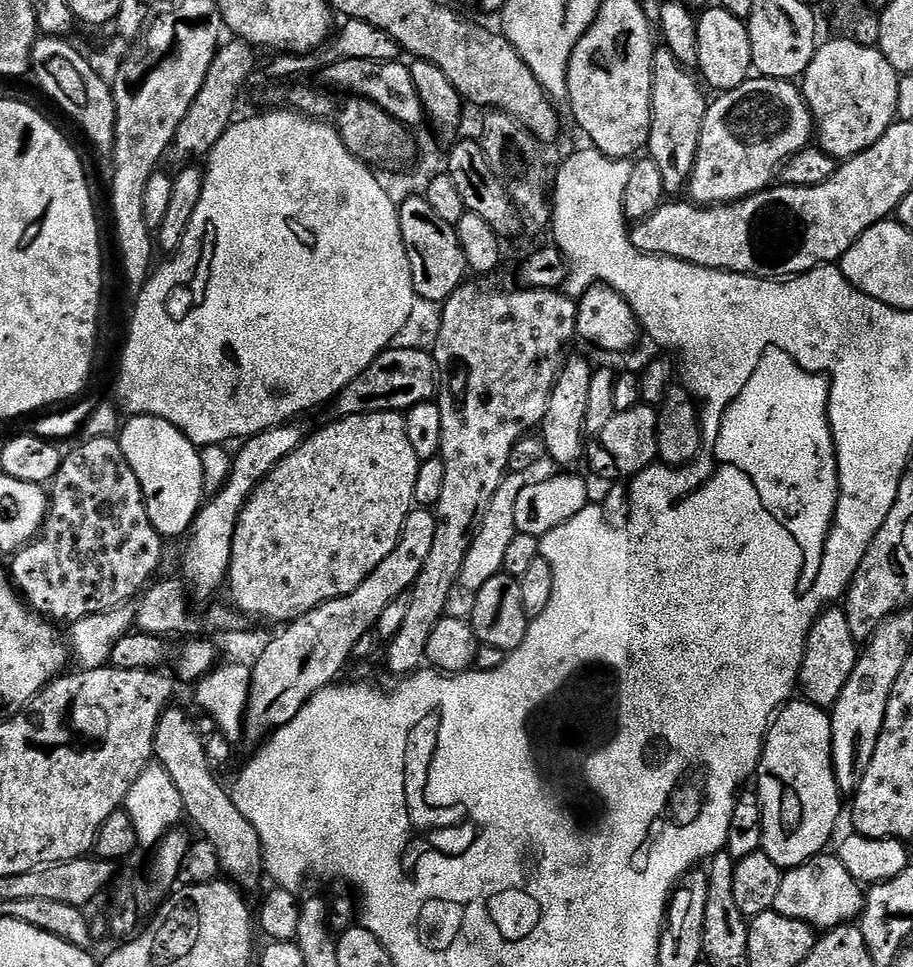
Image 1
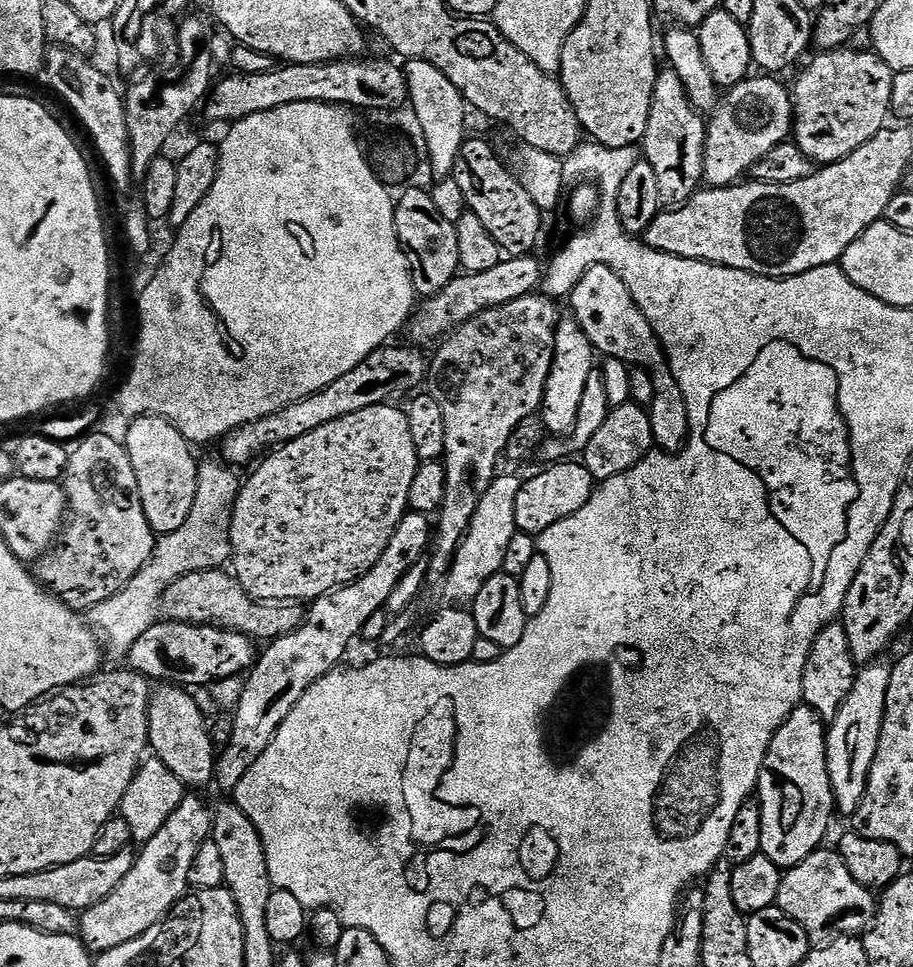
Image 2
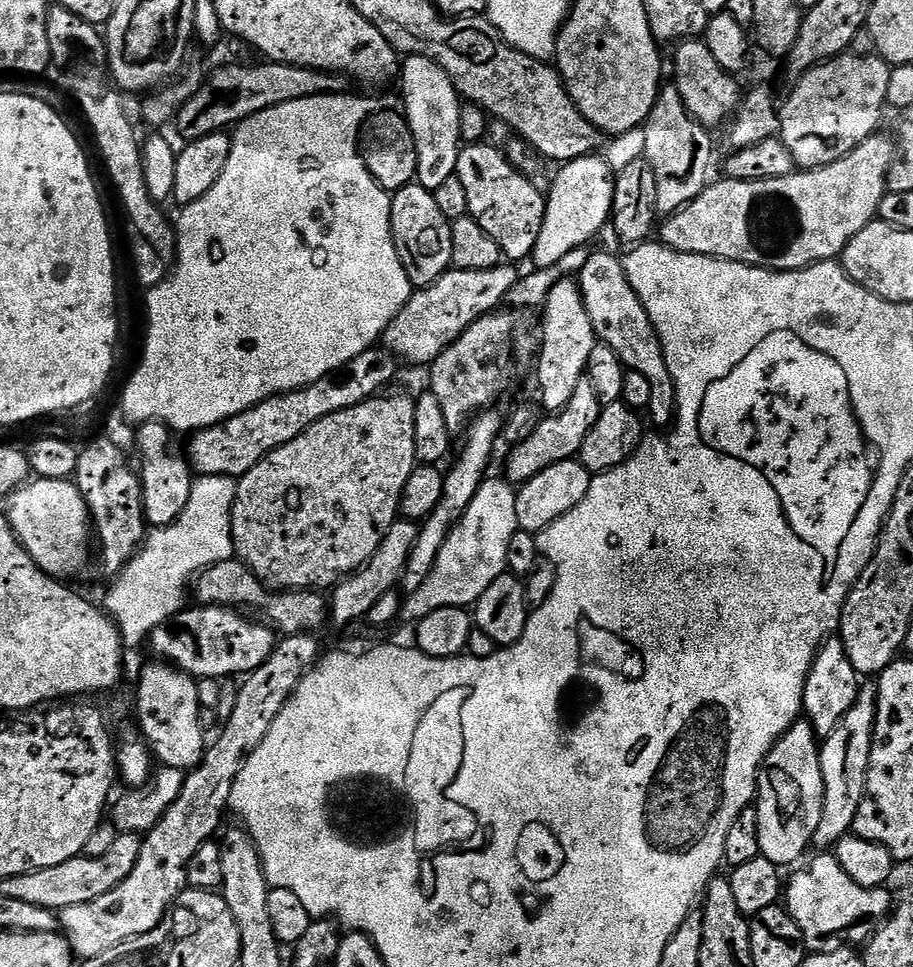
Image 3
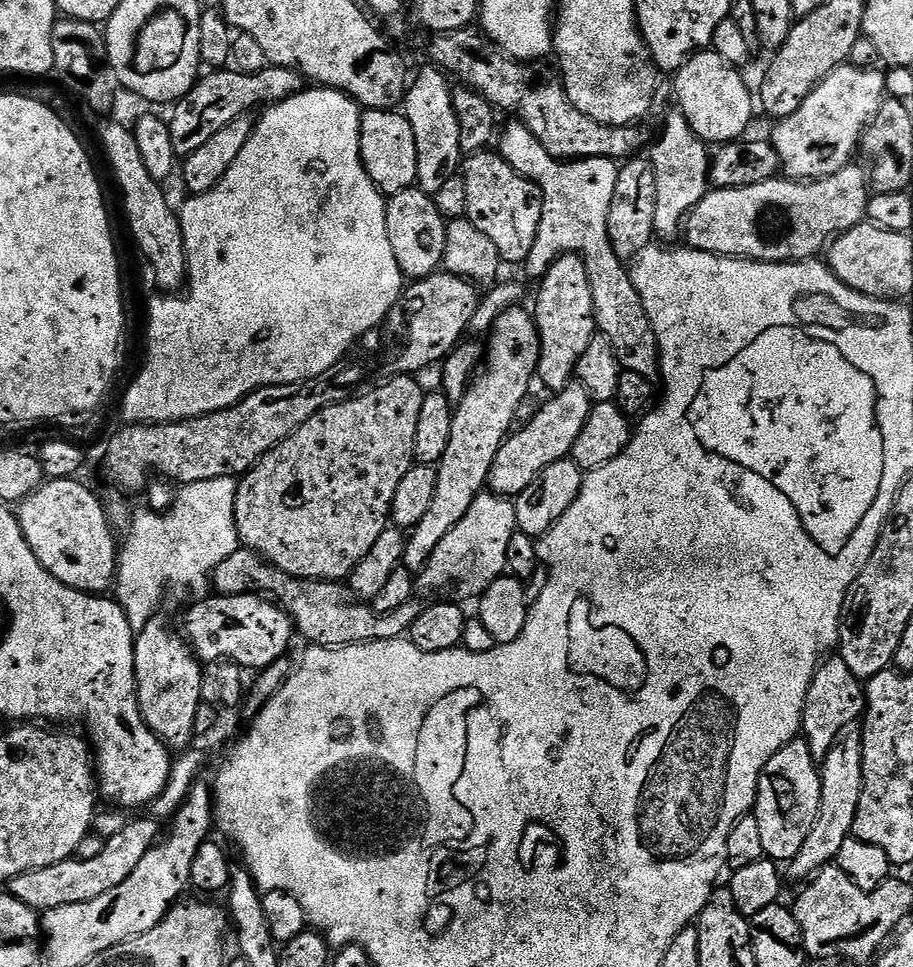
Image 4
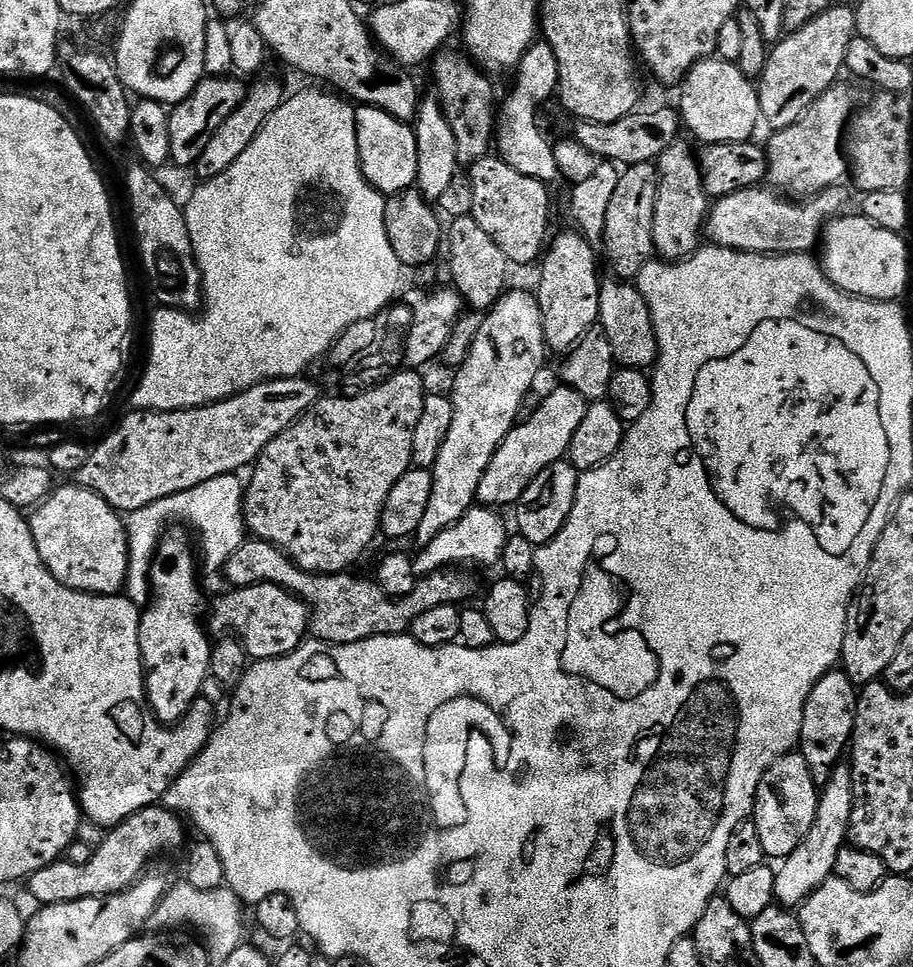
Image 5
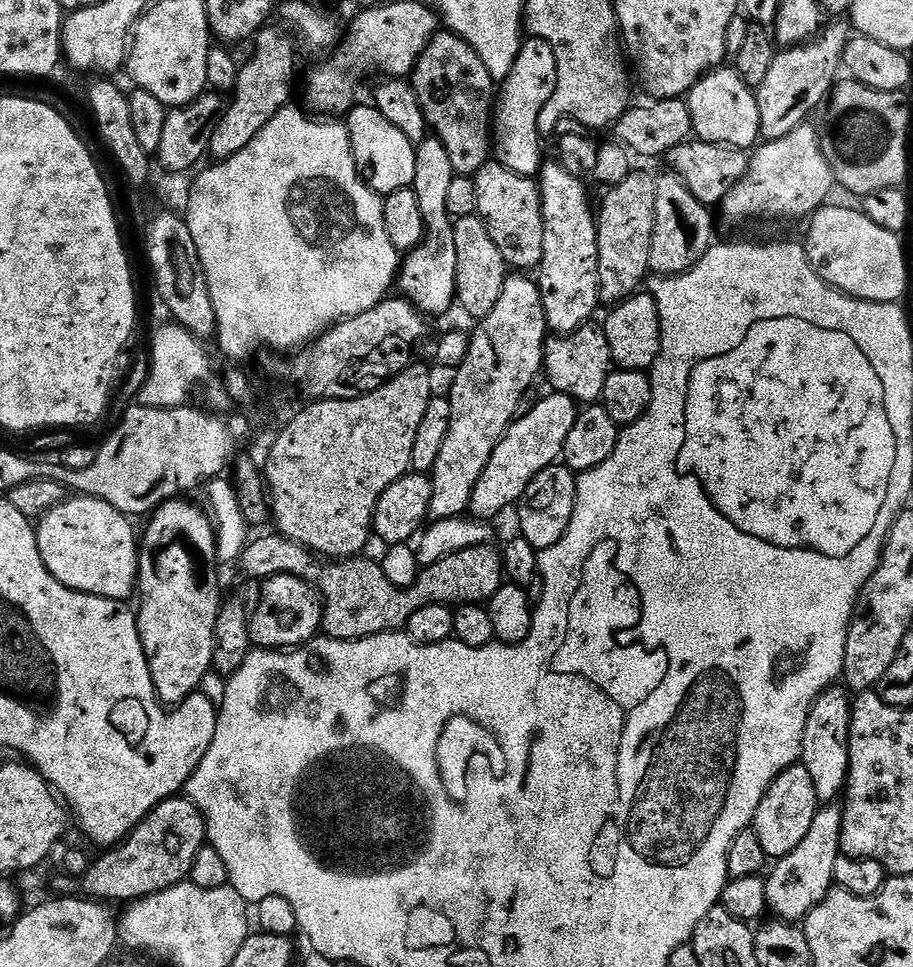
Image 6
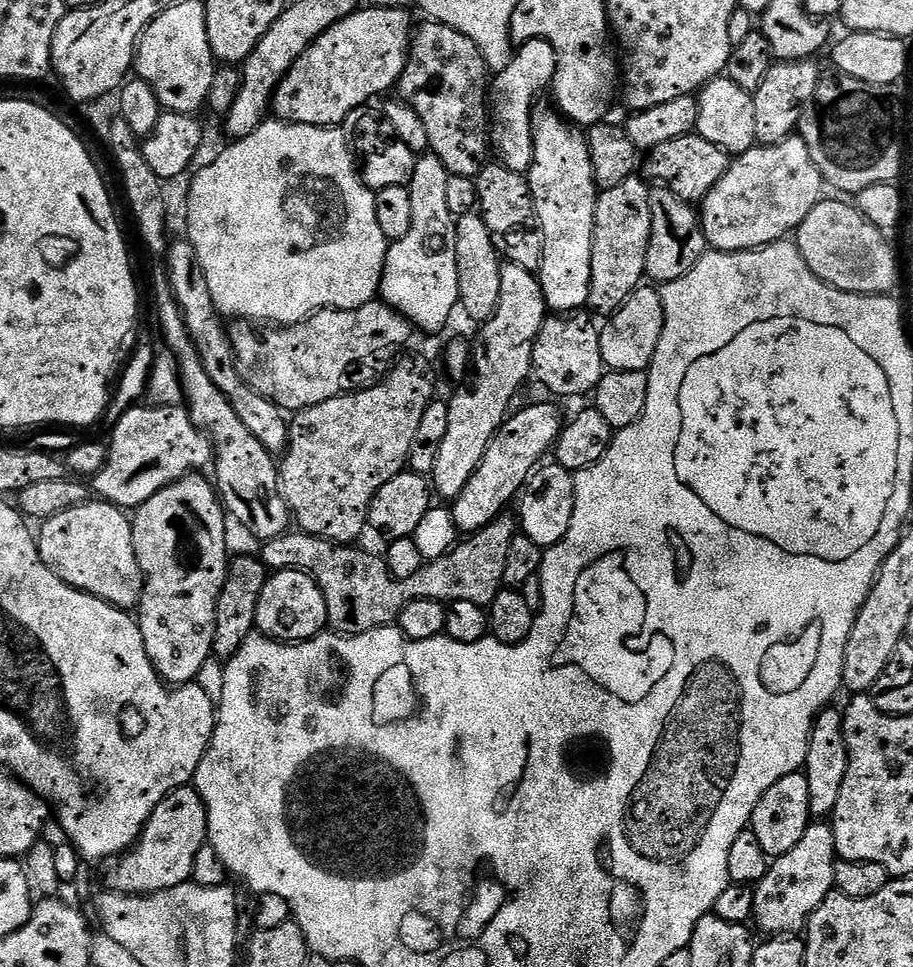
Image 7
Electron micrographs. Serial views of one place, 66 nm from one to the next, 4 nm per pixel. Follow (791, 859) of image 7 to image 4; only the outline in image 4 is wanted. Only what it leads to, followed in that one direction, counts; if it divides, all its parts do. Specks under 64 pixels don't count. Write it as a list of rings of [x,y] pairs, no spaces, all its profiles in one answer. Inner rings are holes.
[[[856,724],[846,726],[834,742],[834,750],[826,754],[819,769],[822,782],[822,802],[818,806],[818,818],[814,822],[814,830],[806,834],[806,842],[802,842],[802,850],[787,865],[788,872],[799,882],[807,881],[816,875],[821,868],[829,867],[835,861],[838,850],[842,850],[842,842],[852,836],[854,814],[858,814],[858,802],[862,798],[862,738],[861,729]]]

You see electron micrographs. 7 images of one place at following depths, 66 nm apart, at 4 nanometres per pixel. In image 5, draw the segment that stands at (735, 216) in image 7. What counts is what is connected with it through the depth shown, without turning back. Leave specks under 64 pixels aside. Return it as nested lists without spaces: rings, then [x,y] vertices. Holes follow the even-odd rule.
[[[837,82],[809,106],[806,114],[802,114],[802,118],[798,118],[794,126],[786,126],[771,133],[772,137],[766,143],[766,180],[773,189],[792,198],[807,198],[827,188],[837,187],[841,183],[840,179],[849,175],[850,169],[842,141],[854,112],[852,103],[855,100],[855,94],[844,82]]]

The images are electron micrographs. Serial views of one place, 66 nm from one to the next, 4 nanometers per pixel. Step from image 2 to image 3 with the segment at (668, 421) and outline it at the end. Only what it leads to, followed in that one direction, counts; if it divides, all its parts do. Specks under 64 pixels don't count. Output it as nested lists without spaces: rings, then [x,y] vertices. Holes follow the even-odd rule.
[[[596,252],[593,256],[591,253],[578,273],[578,283],[597,341],[614,350],[625,369],[642,374],[646,382],[650,382],[650,406],[646,409],[646,416],[660,427],[657,429],[667,429],[676,414],[674,378],[670,370],[666,370],[662,346],[650,322],[650,314],[646,314],[638,294],[634,294],[624,273],[623,263],[619,259],[615,260],[608,252]]]

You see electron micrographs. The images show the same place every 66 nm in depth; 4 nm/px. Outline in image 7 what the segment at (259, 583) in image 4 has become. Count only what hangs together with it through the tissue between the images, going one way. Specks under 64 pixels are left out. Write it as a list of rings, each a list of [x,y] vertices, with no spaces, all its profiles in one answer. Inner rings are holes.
[[[515,515],[499,516],[494,523],[486,526],[480,532],[469,535],[465,542],[457,543],[452,551],[442,558],[429,560],[409,580],[398,580],[392,576],[391,570],[383,555],[375,556],[372,552],[363,552],[360,546],[341,546],[331,541],[323,540],[320,536],[311,536],[309,532],[289,530],[278,538],[263,541],[259,559],[263,560],[264,567],[272,572],[305,572],[307,576],[316,579],[316,584],[322,590],[328,607],[327,627],[333,633],[342,636],[361,636],[372,632],[375,628],[387,628],[397,623],[399,614],[405,606],[415,600],[438,600],[447,605],[458,602],[472,602],[487,606],[494,602],[494,598],[505,587],[506,554],[510,554],[510,542],[518,534],[518,520]]]

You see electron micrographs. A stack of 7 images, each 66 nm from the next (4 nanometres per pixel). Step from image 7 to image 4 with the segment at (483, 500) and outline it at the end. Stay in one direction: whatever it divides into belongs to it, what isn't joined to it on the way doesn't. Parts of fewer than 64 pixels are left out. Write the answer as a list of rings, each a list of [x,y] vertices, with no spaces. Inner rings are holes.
[[[579,382],[566,385],[561,392],[548,399],[552,400],[541,406],[540,413],[525,428],[517,427],[498,450],[494,466],[490,466],[487,483],[497,496],[520,496],[522,490],[526,490],[526,486],[530,486],[530,482],[546,470],[546,466],[571,457],[574,442],[578,442],[578,434],[582,434],[582,426],[586,426],[594,401]]]

